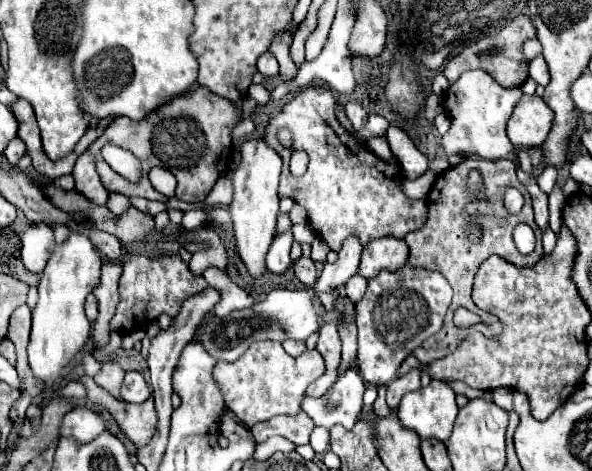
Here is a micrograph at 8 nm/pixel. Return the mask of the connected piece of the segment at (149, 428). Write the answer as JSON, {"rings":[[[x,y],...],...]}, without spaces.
{"rings":[[[90,376],[78,378],[88,390],[88,400],[92,404],[104,406],[114,420],[118,422],[120,430],[126,434],[130,442],[134,442],[136,448],[146,446],[150,438],[156,432],[156,410],[152,398],[144,404],[128,404],[128,402],[118,402],[114,396],[110,396],[106,390],[102,390]]]}

